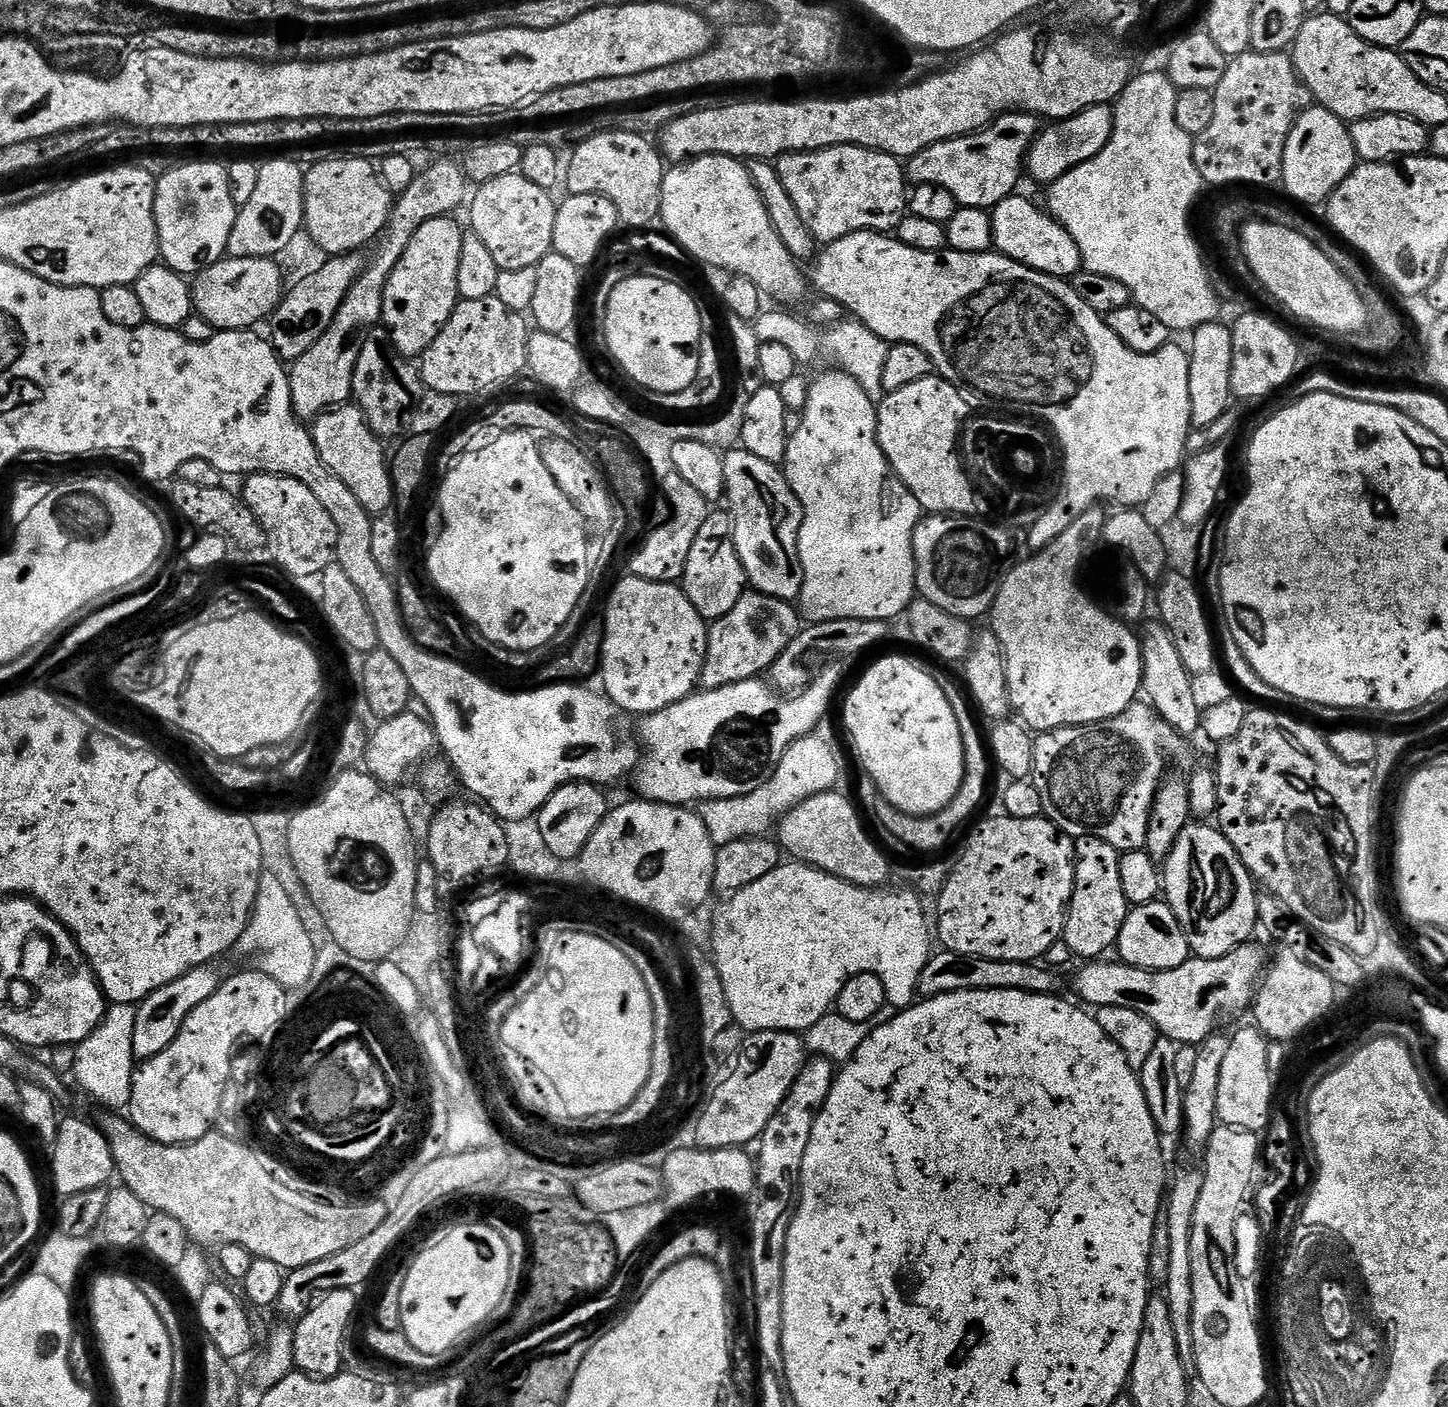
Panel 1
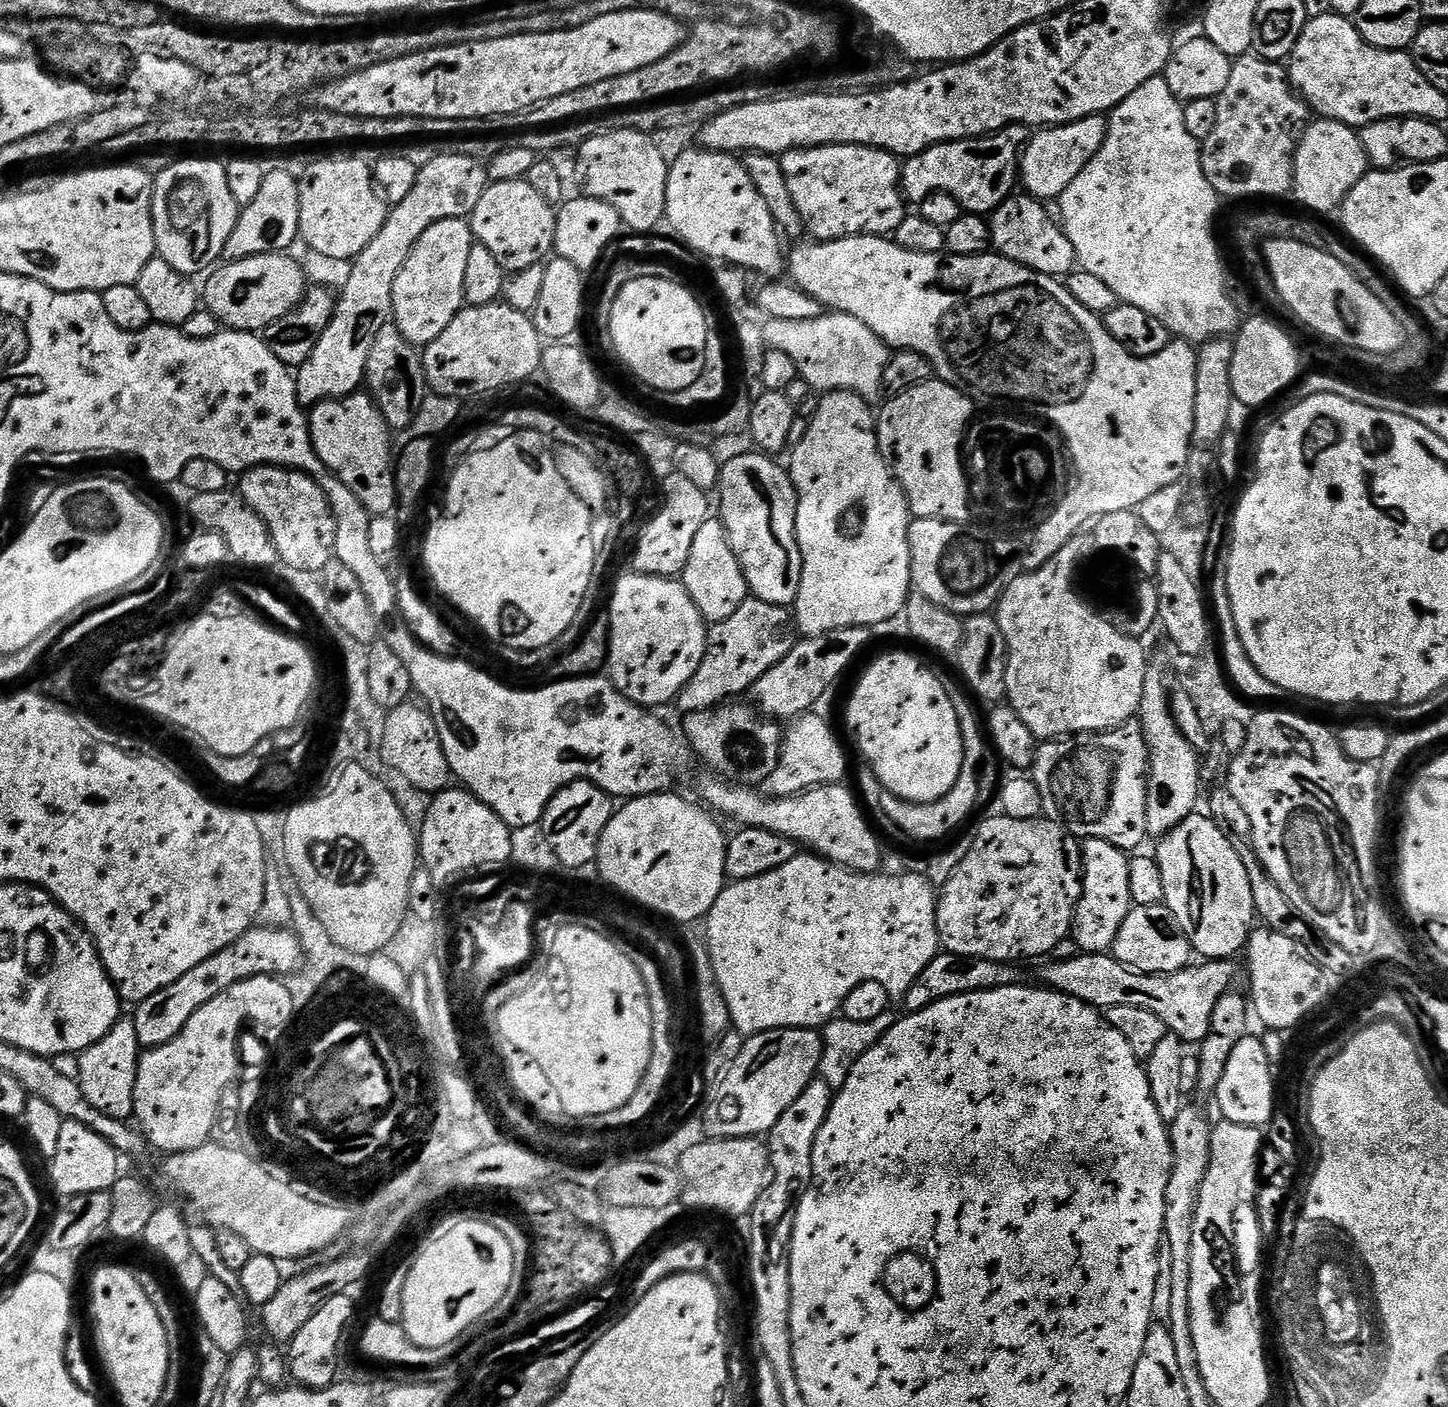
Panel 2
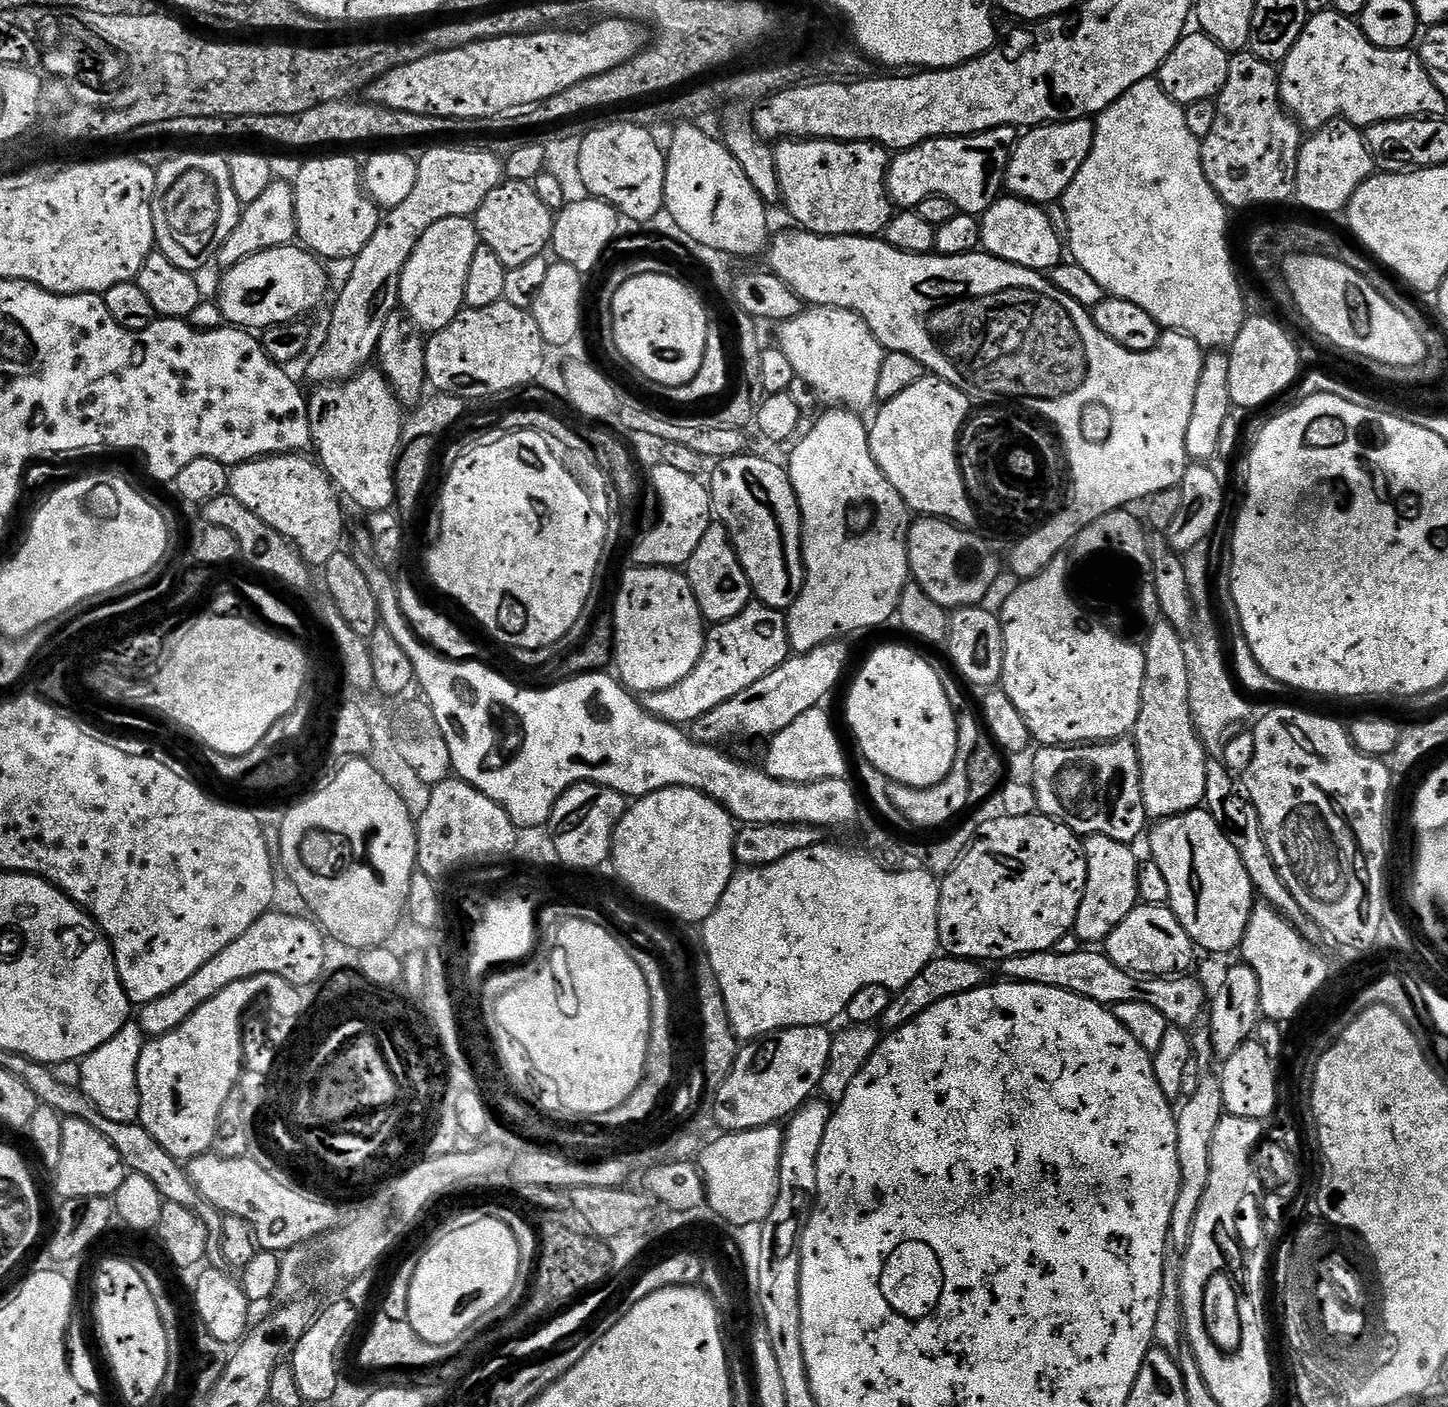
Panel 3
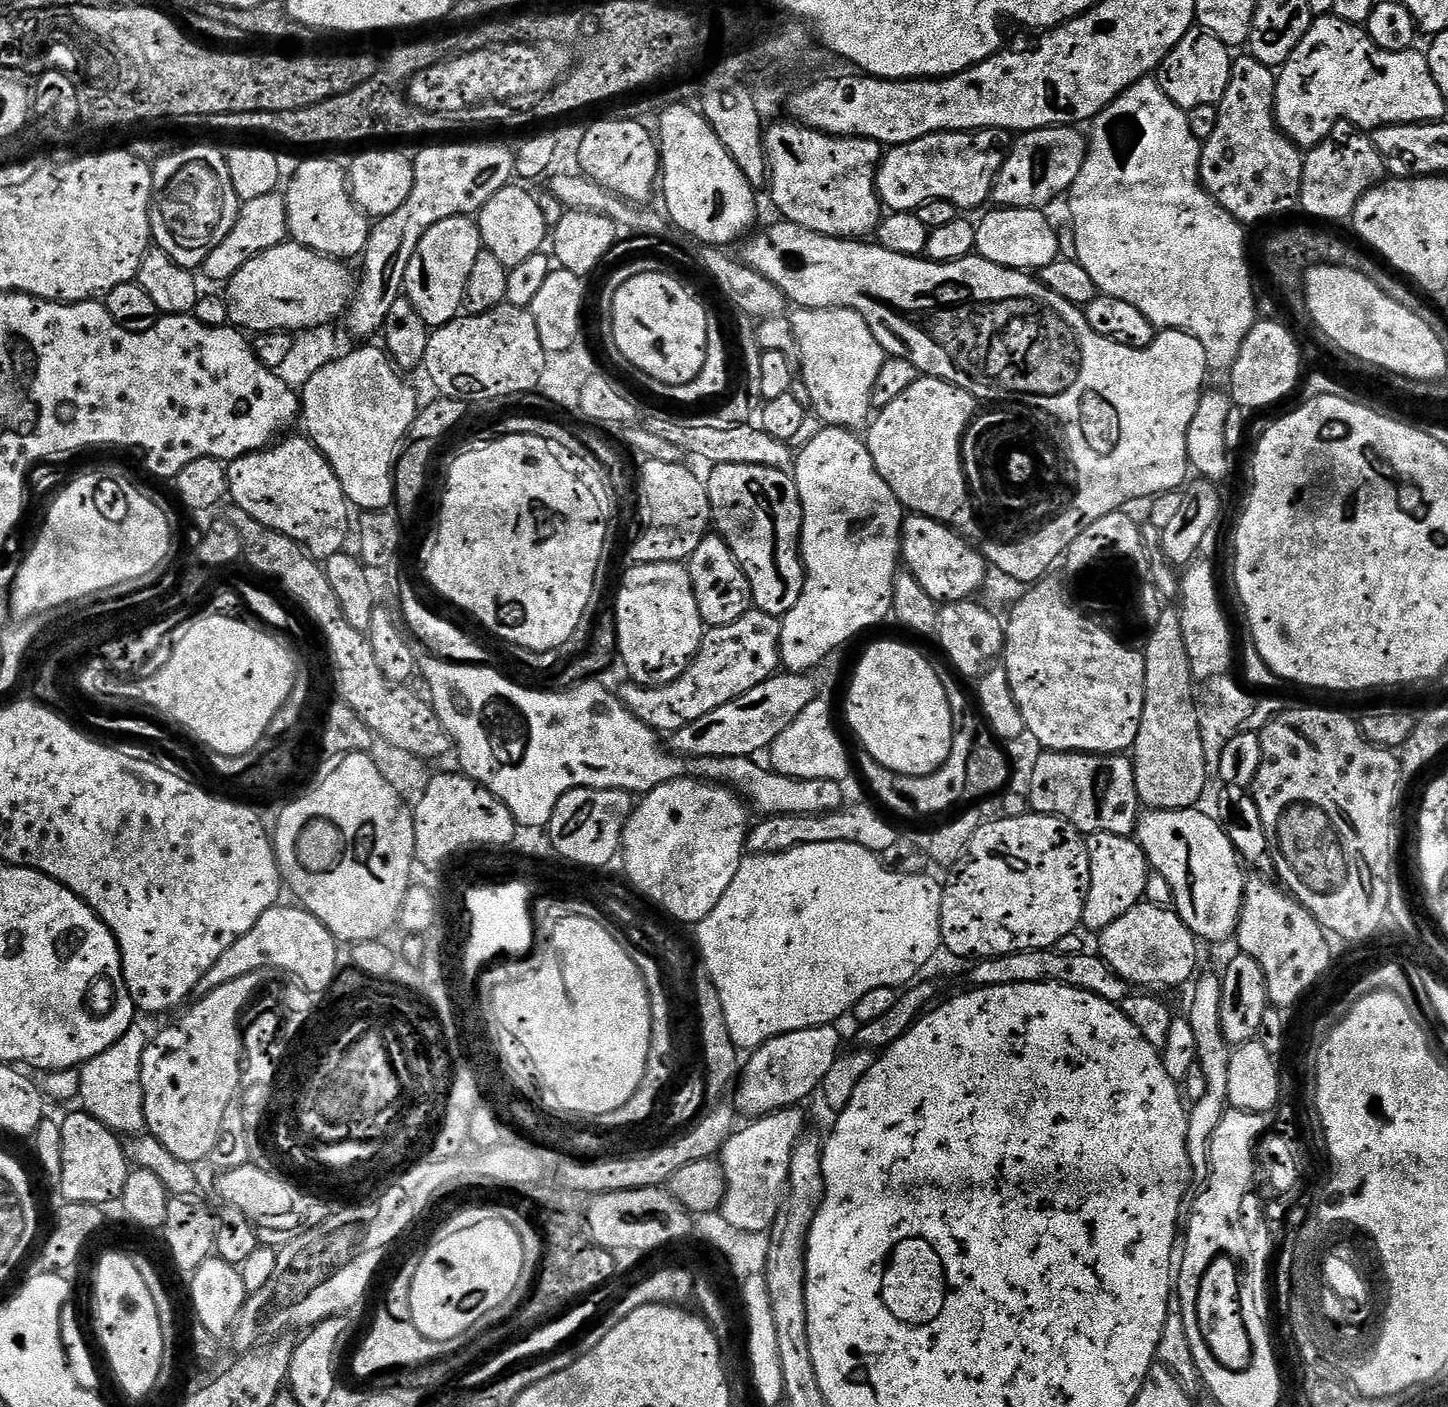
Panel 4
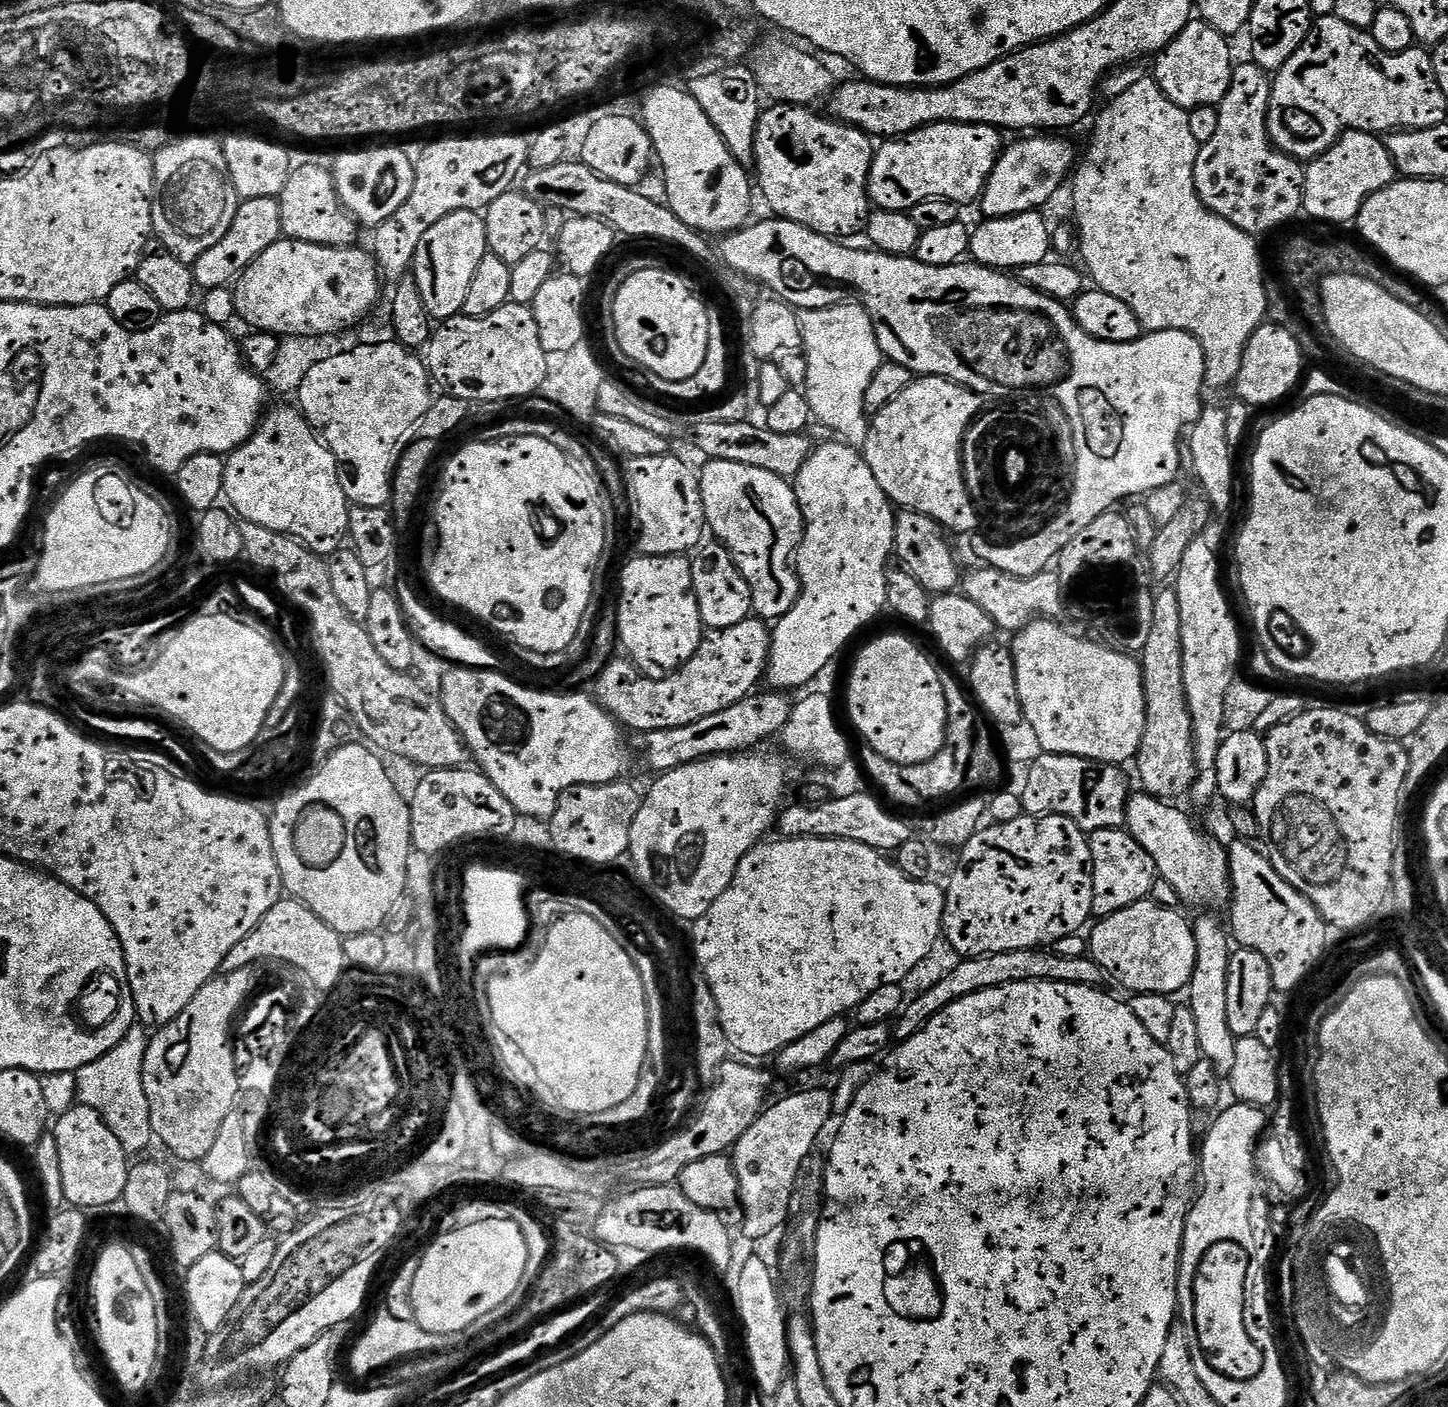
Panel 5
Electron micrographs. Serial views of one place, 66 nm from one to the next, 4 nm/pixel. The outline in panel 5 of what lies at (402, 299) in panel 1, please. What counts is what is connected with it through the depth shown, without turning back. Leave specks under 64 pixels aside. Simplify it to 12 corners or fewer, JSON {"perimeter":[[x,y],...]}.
{"perimeter":[[480,212],[426,230],[410,272],[433,321],[463,313],[488,252]]}

